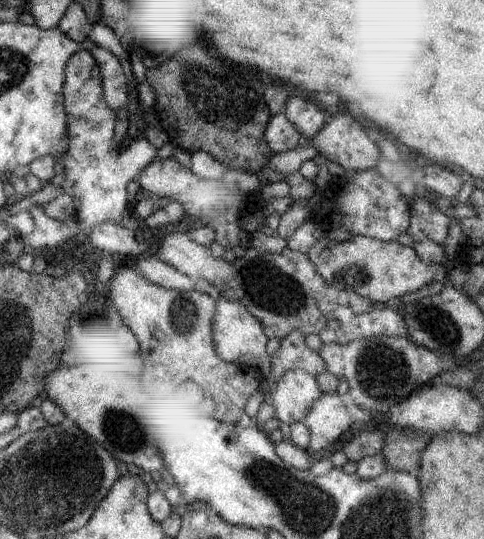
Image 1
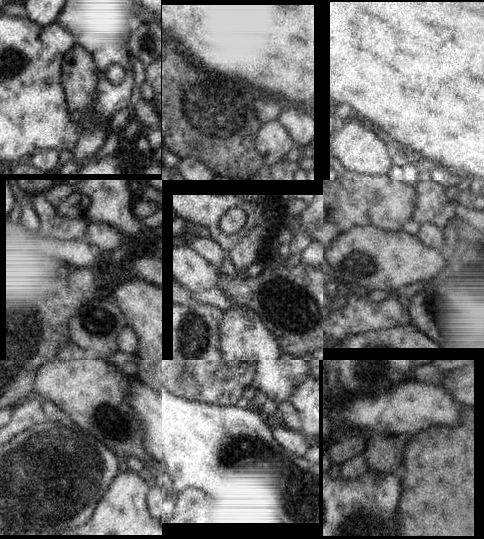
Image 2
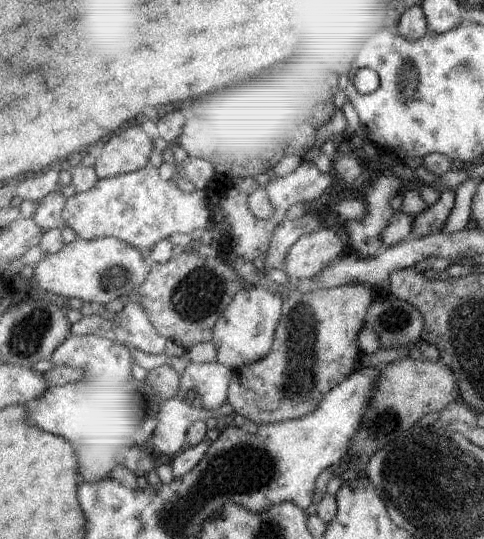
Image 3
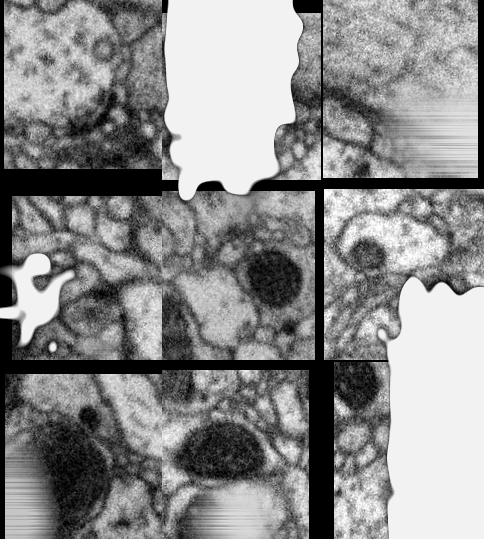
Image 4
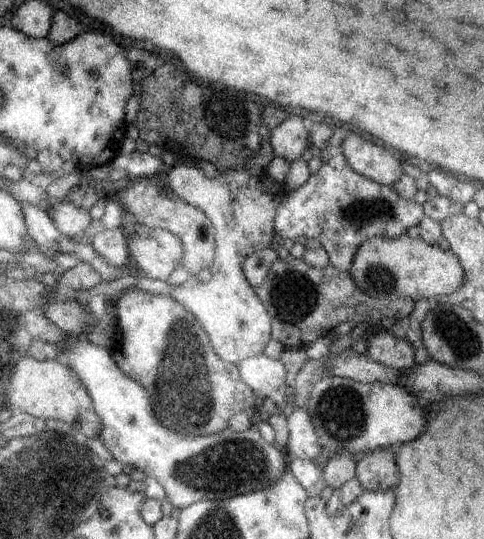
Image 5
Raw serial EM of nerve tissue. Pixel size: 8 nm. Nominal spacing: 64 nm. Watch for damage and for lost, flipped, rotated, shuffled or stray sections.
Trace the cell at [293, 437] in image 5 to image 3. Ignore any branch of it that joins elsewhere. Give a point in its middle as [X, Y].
[175, 415]

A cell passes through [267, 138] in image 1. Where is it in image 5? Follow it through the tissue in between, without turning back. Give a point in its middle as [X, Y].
[290, 138]

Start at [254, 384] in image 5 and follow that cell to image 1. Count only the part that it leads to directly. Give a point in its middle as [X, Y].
[292, 395]

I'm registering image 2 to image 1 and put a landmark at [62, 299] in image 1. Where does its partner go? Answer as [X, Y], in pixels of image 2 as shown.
[67, 299]

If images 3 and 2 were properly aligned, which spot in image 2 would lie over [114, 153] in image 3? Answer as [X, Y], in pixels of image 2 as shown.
[376, 154]

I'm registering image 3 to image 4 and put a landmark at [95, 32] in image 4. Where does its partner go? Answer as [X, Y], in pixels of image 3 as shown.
[374, 64]

